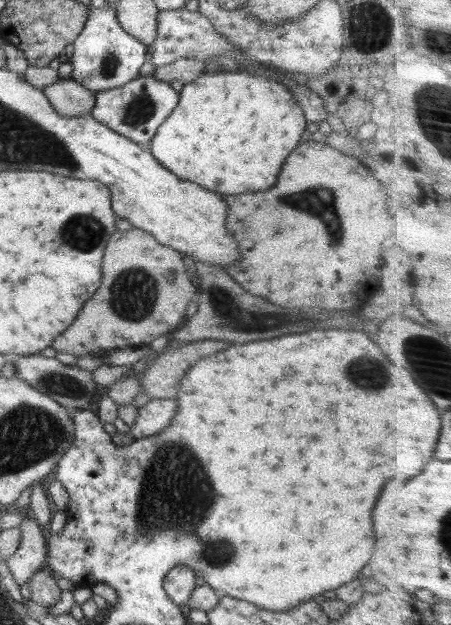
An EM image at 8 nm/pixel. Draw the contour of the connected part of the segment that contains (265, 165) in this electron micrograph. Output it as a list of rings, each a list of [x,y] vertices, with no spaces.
[[[202,72],[192,82],[184,83],[178,106],[158,127],[150,140],[150,153],[174,175],[202,185],[222,196],[256,192],[274,186],[286,156],[302,142],[306,122],[294,93],[280,81],[266,75],[238,72]]]

